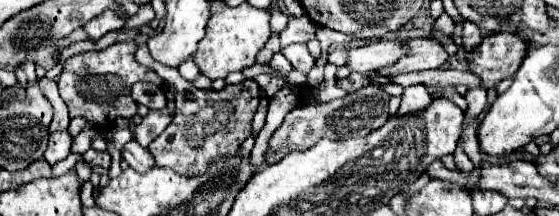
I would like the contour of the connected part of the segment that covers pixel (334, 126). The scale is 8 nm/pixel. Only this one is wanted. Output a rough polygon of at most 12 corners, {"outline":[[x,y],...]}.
{"outline":[[367,85],[287,113],[267,165],[319,139],[365,137],[389,119],[389,95]]}

